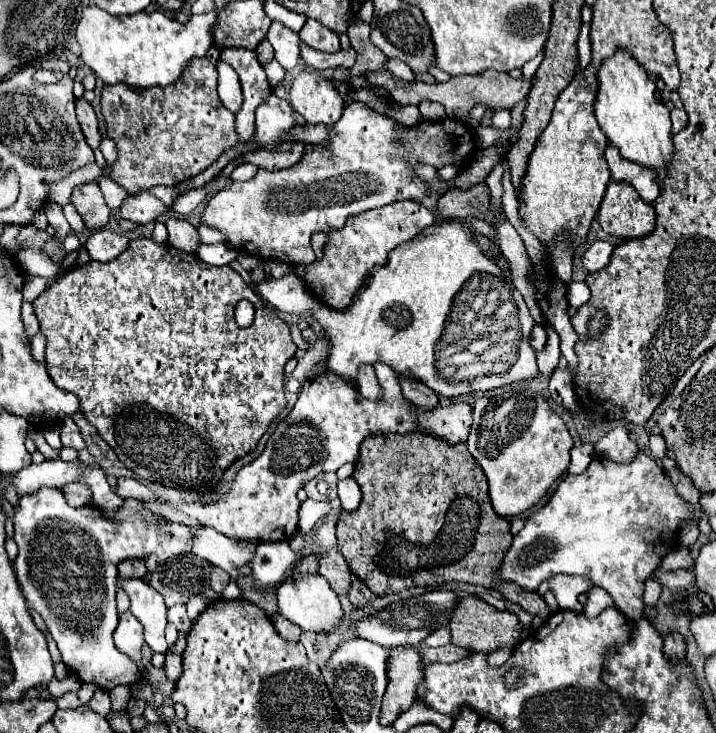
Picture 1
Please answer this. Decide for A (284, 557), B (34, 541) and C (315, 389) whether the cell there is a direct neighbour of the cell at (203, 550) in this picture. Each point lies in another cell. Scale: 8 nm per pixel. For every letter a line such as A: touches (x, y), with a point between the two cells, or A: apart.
A: touches (253, 553)
B: touches (178, 536)
C: touches (227, 535)

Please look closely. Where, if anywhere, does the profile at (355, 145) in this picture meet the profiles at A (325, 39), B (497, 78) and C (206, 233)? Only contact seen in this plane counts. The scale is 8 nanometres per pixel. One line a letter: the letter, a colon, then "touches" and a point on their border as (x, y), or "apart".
A: apart
B: touches (455, 119)
C: touches (216, 229)

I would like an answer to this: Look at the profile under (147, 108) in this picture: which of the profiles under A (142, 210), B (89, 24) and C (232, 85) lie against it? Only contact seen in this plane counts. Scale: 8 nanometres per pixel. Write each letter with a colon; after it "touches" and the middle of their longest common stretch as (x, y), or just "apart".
A: touches (139, 193)
B: touches (156, 86)
C: touches (218, 94)

